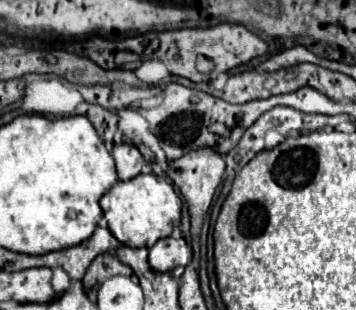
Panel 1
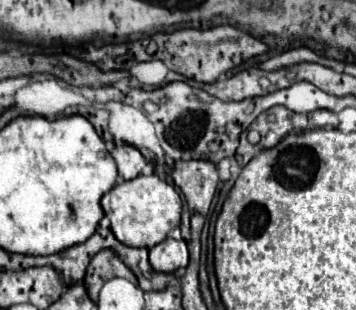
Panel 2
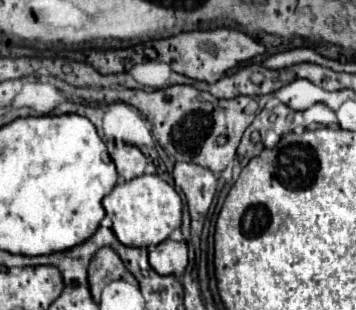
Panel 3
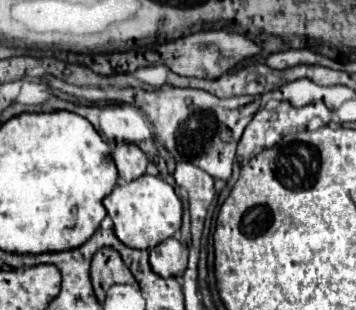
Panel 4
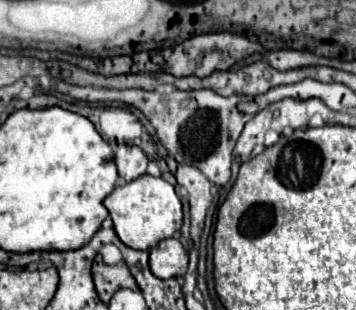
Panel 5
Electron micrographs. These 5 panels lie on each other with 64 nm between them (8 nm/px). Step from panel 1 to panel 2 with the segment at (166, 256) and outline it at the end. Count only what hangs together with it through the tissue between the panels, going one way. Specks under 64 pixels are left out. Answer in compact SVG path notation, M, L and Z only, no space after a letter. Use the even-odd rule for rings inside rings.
M166 238L149 250L149 263L156 272L176 272L188 264L188 248L184 240Z

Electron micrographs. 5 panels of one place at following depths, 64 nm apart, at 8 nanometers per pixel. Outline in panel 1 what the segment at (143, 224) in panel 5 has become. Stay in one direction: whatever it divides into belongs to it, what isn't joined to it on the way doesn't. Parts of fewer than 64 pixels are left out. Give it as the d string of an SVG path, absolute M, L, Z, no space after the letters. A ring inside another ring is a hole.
M138 174L132 180L118 180L102 198L100 206L104 210L104 218L108 220L110 232L132 248L152 248L160 238L170 236L170 232L180 224L180 208L182 200L174 192L172 184L154 174Z

